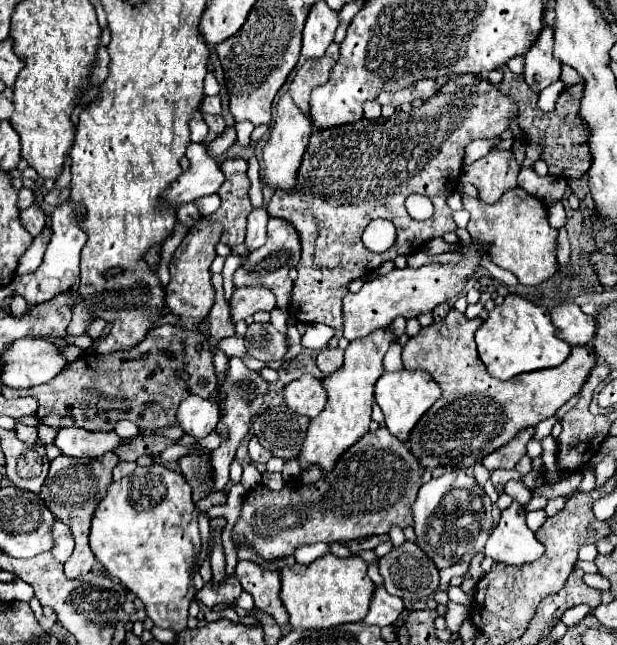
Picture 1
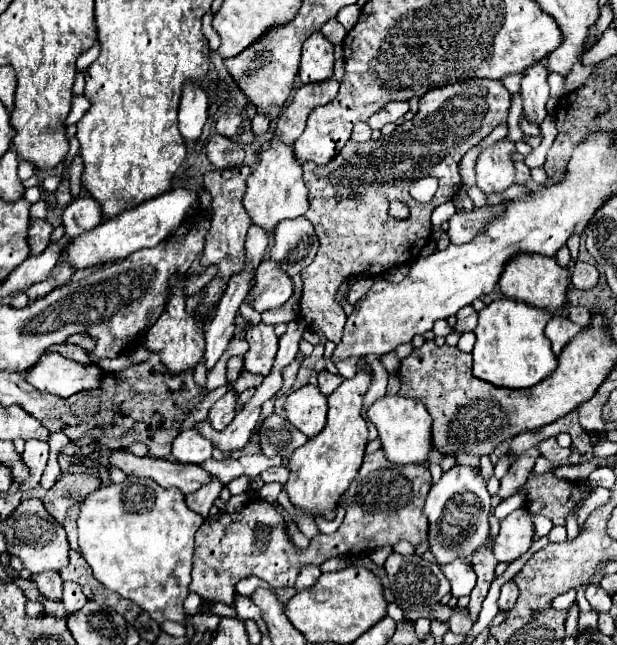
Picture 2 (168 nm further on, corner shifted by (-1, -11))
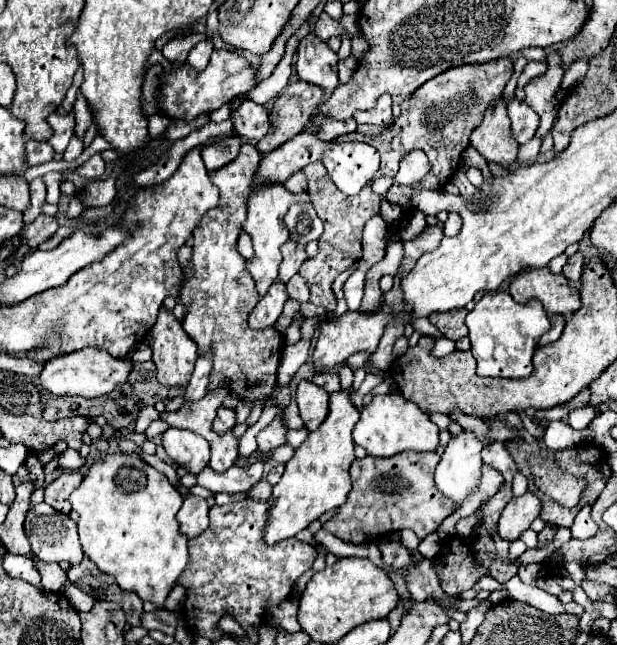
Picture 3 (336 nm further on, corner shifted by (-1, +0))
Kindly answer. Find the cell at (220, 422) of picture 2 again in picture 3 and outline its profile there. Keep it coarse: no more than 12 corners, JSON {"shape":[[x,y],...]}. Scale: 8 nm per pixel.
{"shape":[[218,407],[214,419],[216,433],[236,425],[236,411]]}

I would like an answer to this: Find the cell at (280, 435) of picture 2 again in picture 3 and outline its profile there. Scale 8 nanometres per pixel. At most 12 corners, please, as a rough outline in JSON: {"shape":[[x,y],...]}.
{"shape":[[294,401],[284,409],[284,425],[288,429],[302,429]]}

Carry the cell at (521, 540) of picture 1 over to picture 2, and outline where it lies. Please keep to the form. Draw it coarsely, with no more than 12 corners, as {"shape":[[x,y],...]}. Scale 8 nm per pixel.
{"shape":[[520,508],[500,522],[494,540],[498,562],[530,550],[534,524]]}

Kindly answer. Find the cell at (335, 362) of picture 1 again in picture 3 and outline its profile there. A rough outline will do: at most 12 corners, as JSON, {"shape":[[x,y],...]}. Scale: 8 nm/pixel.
{"shape":[[334,371],[314,377],[314,383],[334,393],[340,389],[340,377]]}

